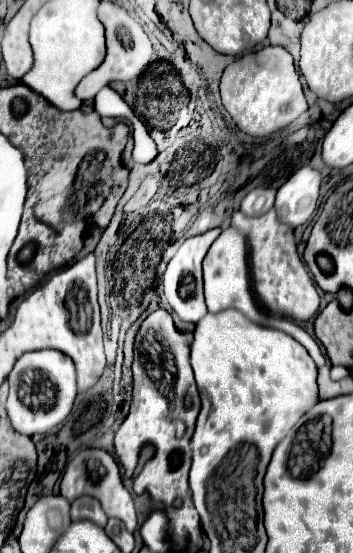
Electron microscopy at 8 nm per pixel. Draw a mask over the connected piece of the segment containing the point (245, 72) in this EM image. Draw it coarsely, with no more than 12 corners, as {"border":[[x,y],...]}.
{"border":[[267,46],[231,62],[221,100],[251,136],[307,110],[293,56]]}

